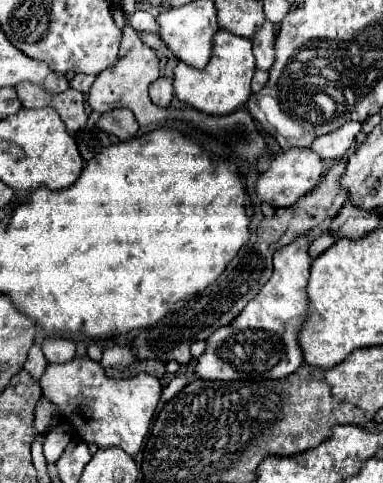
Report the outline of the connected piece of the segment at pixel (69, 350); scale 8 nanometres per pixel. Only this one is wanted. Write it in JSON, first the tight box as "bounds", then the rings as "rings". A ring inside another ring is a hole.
{"bounds":[41,338,75,364],"rings":[[[45,338],[41,350],[47,362],[57,362],[57,364],[69,362],[75,356],[75,344],[65,338]]]}

